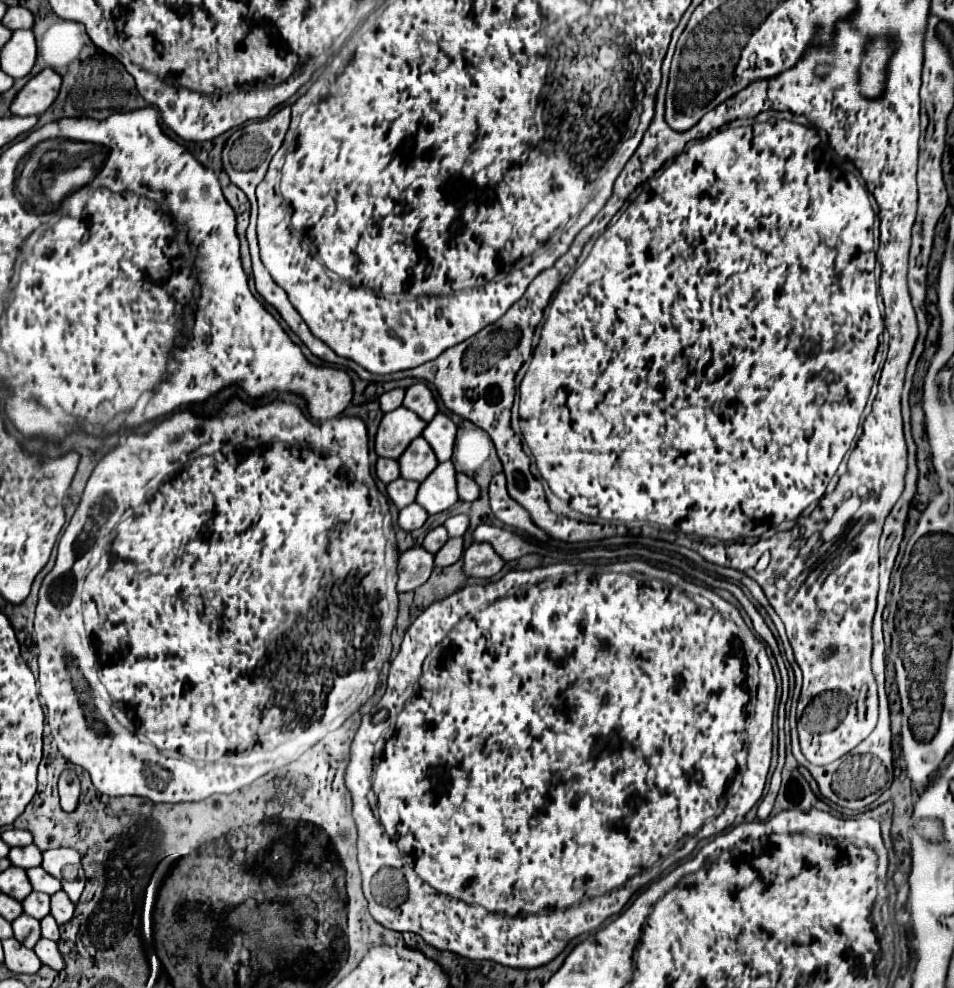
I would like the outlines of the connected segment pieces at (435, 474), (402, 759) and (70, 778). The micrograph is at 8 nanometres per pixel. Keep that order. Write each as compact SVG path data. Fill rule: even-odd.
M444 461L432 471L432 475L420 483L416 503L422 505L430 515L450 509L458 501L456 491L456 469L452 461Z
M632 559L626 563L612 563L612 565L556 563L556 565L548 565L548 567L534 567L528 571L510 571L496 583L468 585L468 587L462 587L460 591L432 603L406 631L402 647L400 647L398 655L394 657L394 661L390 663L388 689L386 689L384 697L378 701L378 705L372 709L372 713L364 715L362 725L354 737L350 765L346 769L346 787L352 793L354 819L358 825L358 863L360 863L360 871L362 871L362 879L364 879L362 887L364 887L364 895L368 899L370 915L386 929L400 931L400 933L404 933L404 931L416 933L426 943L434 945L436 949L452 951L452 953L458 953L466 959L490 959L490 961L496 961L496 963L506 965L506 967L534 969L534 967L540 967L540 965L546 965L548 961L552 961L574 937L578 937L586 931L598 929L608 917L620 913L622 907L630 901L630 897L638 889L642 889L644 885L648 885L650 881L660 877L664 871L668 871L682 857L690 855L690 851L698 845L700 839L722 833L724 829L728 829L736 821L736 817L744 817L760 801L764 785L766 785L766 775L770 769L772 713L774 713L774 705L776 705L776 681L774 681L772 665L770 665L770 659L768 659L764 645L760 650L760 641L754 637L754 633L746 625L736 623L736 617L740 617L738 613L740 611L732 603L724 601L712 589L694 585L672 571L658 569L658 567L654 567L646 561L638 561L638 559ZM732 741L736 741L734 753L732 753L732 749L726 749L726 747L730 747ZM748 745L750 745L748 775L744 775L744 773L740 773L742 771L740 765L746 767L746 747ZM738 773L740 773L740 785L738 785L738 789L734 789L734 781L736 781ZM380 871L388 871L388 877L380 877L378 875ZM400 873L406 879L406 887L400 883Z
M66 769L60 775L60 805L64 811L74 811L78 807L78 797L80 797L80 779L72 769Z

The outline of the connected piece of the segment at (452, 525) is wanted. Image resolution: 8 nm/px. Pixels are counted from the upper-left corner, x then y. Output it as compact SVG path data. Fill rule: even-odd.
M454 515L454 517L450 517L450 519L444 523L444 527L446 527L448 533L450 533L450 537L460 537L460 535L464 535L466 529L468 529L468 525L470 525L470 517L468 517L468 515Z

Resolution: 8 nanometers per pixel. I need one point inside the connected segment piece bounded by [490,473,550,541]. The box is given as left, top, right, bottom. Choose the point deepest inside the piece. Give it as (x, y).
(506, 509)

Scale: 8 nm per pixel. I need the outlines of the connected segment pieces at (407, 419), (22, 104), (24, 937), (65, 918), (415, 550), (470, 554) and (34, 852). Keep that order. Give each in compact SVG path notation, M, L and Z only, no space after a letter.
M398 407L396 411L386 413L376 433L376 453L380 457L398 459L406 447L422 435L426 425L426 421L422 421L418 415L414 415L414 411L406 407Z
M44 69L18 93L10 109L14 115L42 115L58 97L62 87L62 75L54 69Z
M22 913L18 919L14 919L12 927L14 927L14 937L22 945L26 945L28 949L32 949L40 941L40 937L42 937L40 921L34 919L34 917L28 917L26 913Z
M58 891L52 895L52 911L50 913L60 925L68 923L74 917L74 909L76 909L76 905L68 899L68 895L64 891Z
M412 547L400 555L398 561L398 591L414 591L424 585L434 569L434 555L424 547Z
M474 543L464 551L464 573L468 577L482 577L488 579L502 571L506 565L502 557L490 547L490 543Z
M28 845L28 847L14 847L8 855L8 859L12 861L12 865L18 865L22 869L30 869L30 867L40 867L42 863L42 851L36 845Z

